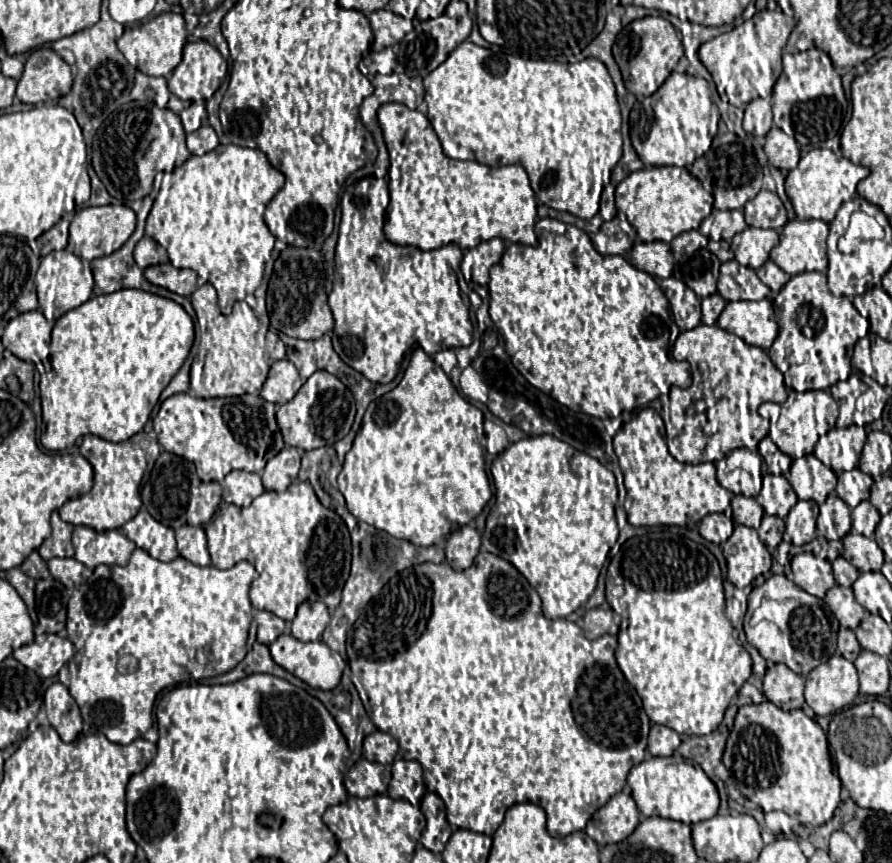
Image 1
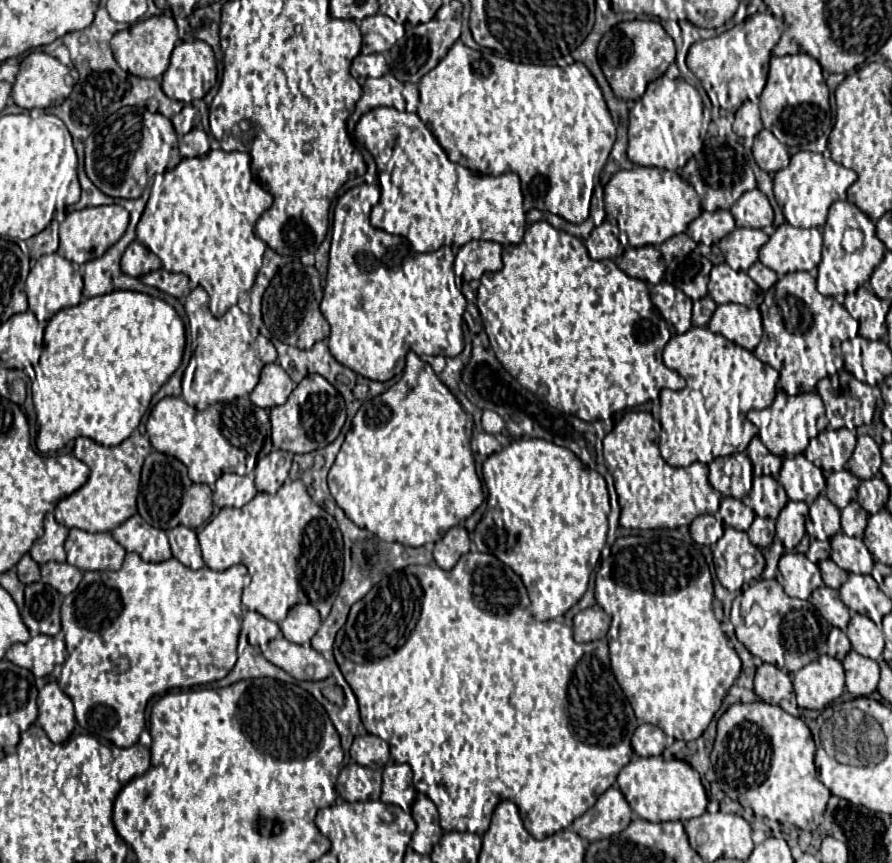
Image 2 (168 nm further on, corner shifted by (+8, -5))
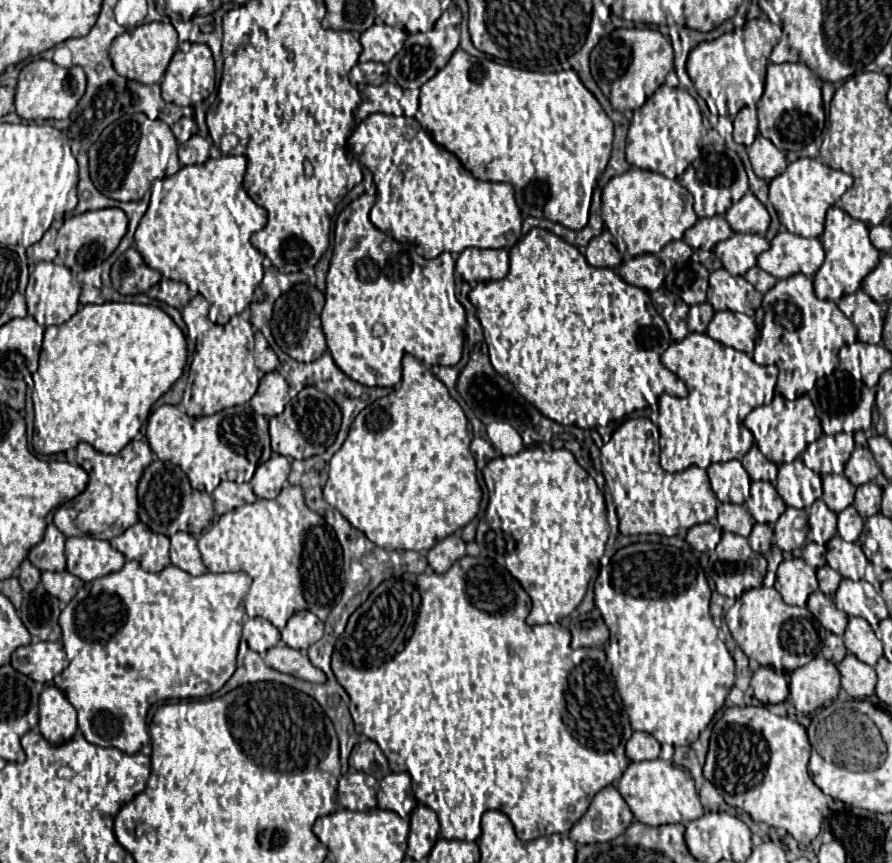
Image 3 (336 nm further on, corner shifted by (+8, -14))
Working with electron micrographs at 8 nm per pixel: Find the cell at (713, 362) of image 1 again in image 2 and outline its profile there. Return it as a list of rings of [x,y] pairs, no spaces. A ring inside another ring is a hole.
[[[690,327],[686,333],[674,335],[664,347],[664,365],[678,371],[686,379],[686,387],[682,391],[660,391],[661,432],[658,445],[663,459],[672,467],[688,467],[696,461],[710,463],[716,457],[724,457],[736,451],[744,452],[758,433],[758,428],[746,418],[746,413],[750,409],[766,409],[772,405],[776,395],[778,371],[762,363],[752,351],[736,347],[734,343],[730,343],[722,335],[708,331],[706,327]]]

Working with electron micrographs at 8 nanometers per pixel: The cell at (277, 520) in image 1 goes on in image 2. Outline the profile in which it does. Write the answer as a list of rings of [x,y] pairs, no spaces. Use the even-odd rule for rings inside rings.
[[[288,479],[278,489],[276,495],[258,493],[250,503],[246,503],[246,507],[220,509],[220,513],[210,523],[198,529],[198,541],[202,547],[204,563],[210,569],[224,571],[226,567],[238,563],[248,567],[252,583],[244,589],[241,597],[242,605],[246,609],[258,611],[266,619],[278,623],[286,617],[290,607],[306,601],[320,611],[322,619],[328,617],[342,581],[342,533],[336,525],[336,519],[310,499],[302,481]]]

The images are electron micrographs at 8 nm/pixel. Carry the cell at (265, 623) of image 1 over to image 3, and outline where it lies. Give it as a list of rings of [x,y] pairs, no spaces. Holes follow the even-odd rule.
[[[250,618],[250,620],[246,620],[244,628],[242,628],[242,634],[248,640],[248,646],[252,650],[256,650],[258,654],[264,654],[266,650],[270,650],[272,646],[276,646],[280,642],[278,628],[272,626],[264,618]]]

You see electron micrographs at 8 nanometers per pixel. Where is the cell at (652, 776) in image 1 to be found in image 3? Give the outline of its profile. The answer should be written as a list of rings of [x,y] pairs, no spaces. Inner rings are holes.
[[[662,758],[630,762],[622,778],[618,780],[618,792],[630,806],[634,818],[646,826],[662,826],[678,822],[684,824],[704,814],[698,792],[694,788],[694,778],[686,770],[674,766],[674,762]]]

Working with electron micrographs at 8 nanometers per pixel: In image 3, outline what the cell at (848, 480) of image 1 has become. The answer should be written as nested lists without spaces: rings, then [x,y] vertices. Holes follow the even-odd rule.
[[[826,474],[822,476],[822,500],[832,512],[842,512],[842,508],[848,508],[854,502],[856,488],[850,484],[850,480],[842,474]]]

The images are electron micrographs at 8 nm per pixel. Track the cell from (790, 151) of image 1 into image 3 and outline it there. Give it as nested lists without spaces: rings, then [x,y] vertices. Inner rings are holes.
[[[756,136],[754,144],[748,150],[754,174],[766,182],[770,182],[774,176],[782,174],[788,166],[786,162],[786,154],[782,150],[778,150],[768,138],[764,136]]]

